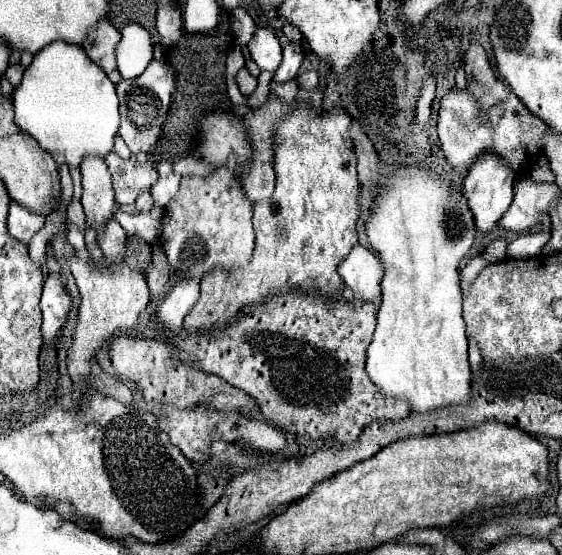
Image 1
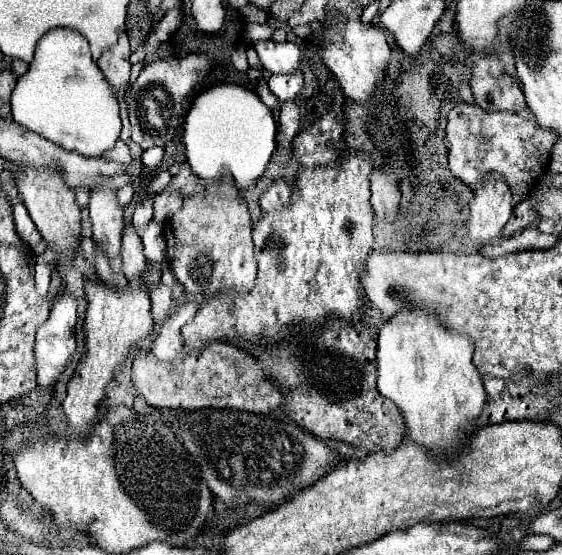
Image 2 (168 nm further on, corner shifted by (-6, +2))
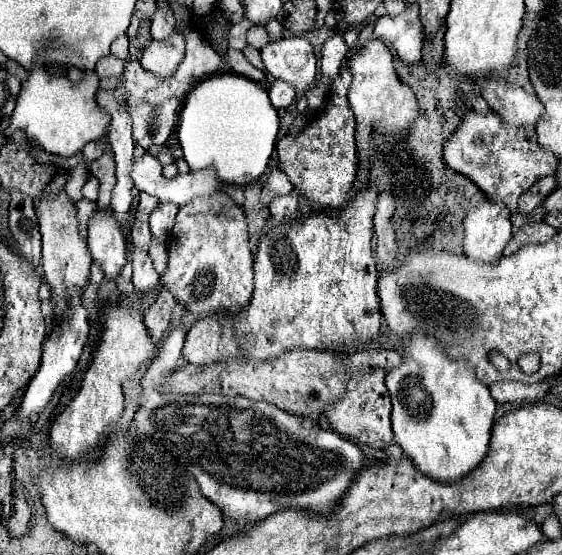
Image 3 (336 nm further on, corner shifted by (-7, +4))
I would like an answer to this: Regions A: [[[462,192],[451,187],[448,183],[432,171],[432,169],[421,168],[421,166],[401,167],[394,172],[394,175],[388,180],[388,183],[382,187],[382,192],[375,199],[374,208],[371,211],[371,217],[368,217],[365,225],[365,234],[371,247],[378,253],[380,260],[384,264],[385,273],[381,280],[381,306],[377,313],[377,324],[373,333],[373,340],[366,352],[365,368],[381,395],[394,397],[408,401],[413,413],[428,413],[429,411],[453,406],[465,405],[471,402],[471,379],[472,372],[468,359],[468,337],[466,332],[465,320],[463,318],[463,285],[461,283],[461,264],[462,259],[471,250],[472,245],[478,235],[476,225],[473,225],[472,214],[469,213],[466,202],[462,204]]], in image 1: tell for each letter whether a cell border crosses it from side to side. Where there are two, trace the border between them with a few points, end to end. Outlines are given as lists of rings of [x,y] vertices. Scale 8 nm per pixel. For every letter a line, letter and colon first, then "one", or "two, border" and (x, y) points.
A: one

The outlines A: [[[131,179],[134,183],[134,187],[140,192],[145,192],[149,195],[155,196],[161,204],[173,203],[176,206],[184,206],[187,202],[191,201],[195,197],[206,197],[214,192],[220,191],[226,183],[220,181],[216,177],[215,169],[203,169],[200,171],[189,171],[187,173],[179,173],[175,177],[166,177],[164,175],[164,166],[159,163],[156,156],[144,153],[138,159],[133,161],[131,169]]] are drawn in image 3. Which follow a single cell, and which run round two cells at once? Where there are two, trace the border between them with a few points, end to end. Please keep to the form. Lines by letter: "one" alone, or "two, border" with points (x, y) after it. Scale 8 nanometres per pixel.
A: one

